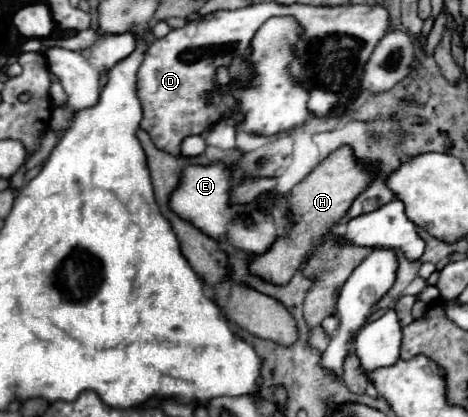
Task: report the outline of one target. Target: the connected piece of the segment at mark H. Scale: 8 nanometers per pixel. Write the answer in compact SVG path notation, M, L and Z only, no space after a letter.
M348 146L334 150L294 188L290 196L290 214L292 218L302 216L302 220L292 222L292 230L288 236L280 236L278 242L274 242L274 246L266 254L256 256L250 262L250 270L274 284L286 284L298 270L300 262L306 260L306 256L310 254L314 242L326 232L330 232L330 228L346 214L350 202L368 186L368 180L368 174L354 162L352 150Z

